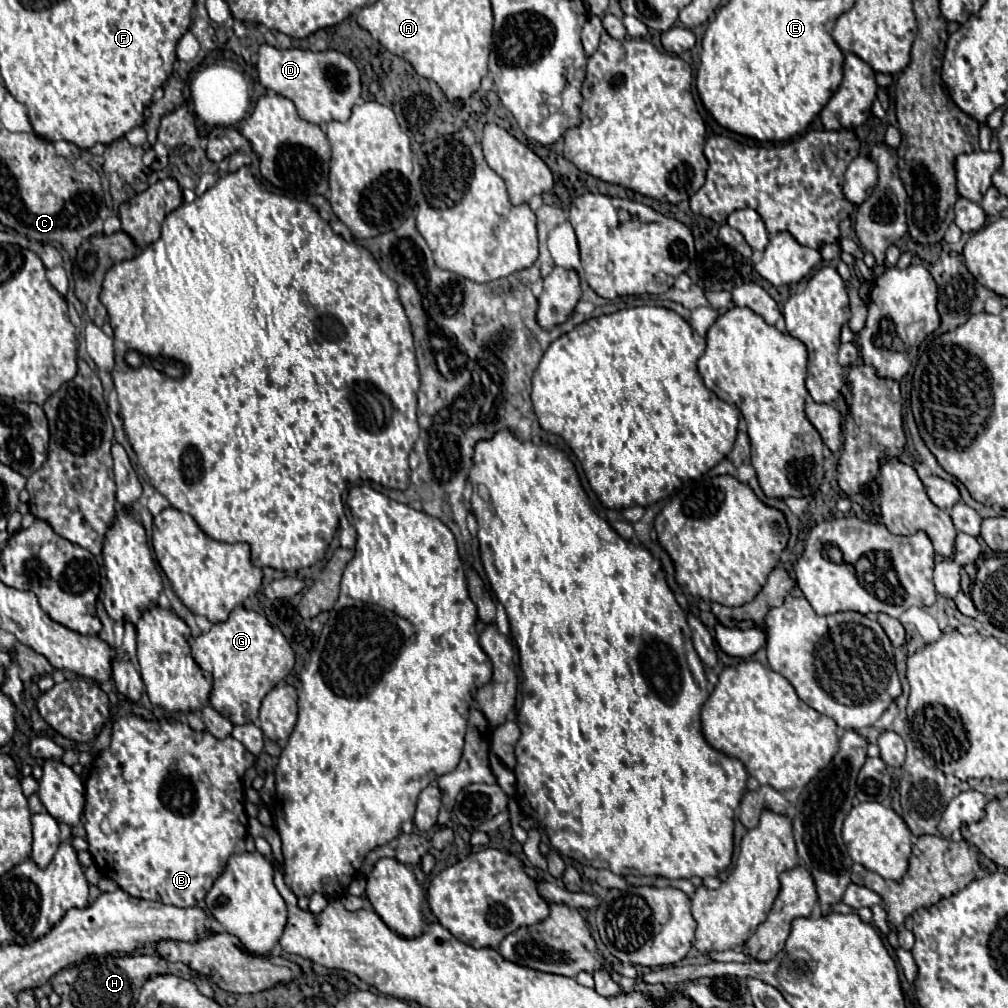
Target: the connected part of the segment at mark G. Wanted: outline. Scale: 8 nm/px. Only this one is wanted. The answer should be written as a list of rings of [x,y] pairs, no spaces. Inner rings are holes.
[[[244,608],[232,610],[226,622],[214,624],[210,632],[200,634],[192,644],[192,658],[212,674],[210,706],[232,724],[254,722],[262,698],[294,668],[294,650],[284,634],[270,626],[264,616]]]

